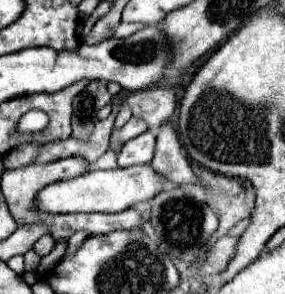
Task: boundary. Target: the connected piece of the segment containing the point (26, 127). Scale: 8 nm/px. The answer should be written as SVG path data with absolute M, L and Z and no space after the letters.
M35 113L35 115L23 115L21 121L19 121L19 131L21 133L37 133L41 129L45 129L45 123L47 123L47 115L43 113Z

